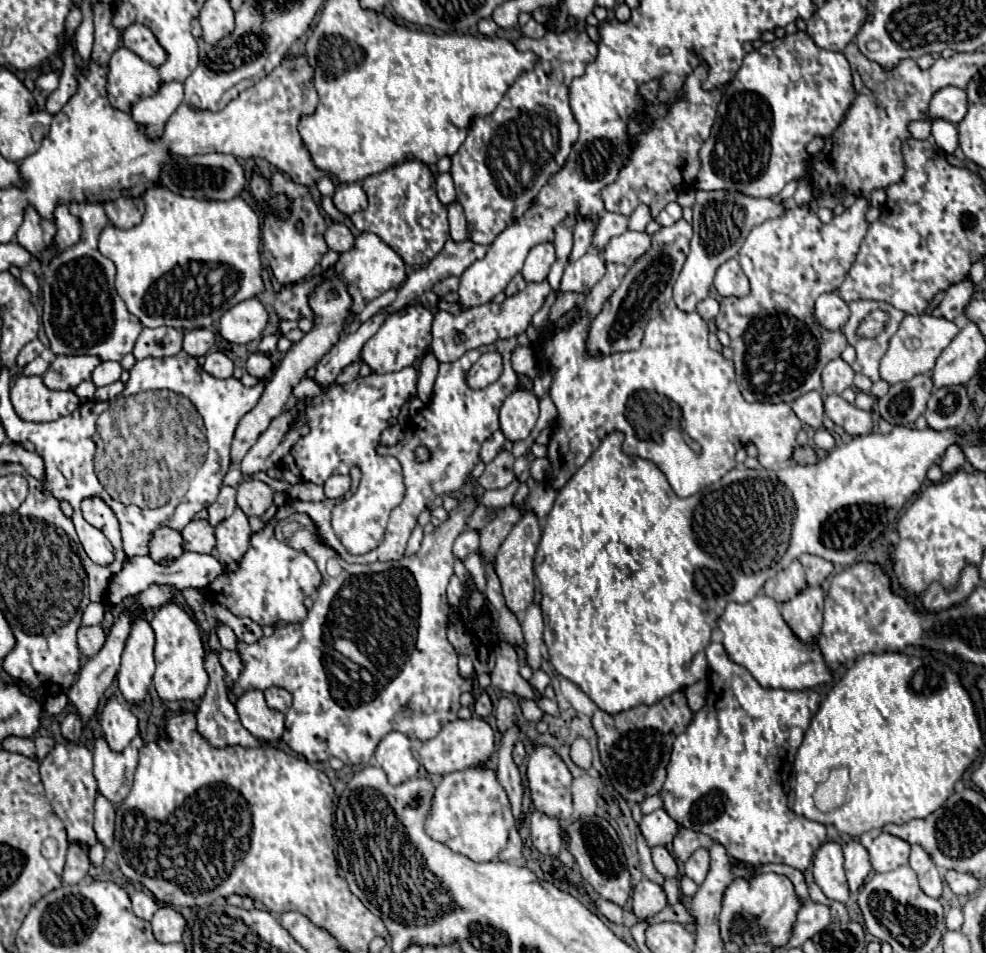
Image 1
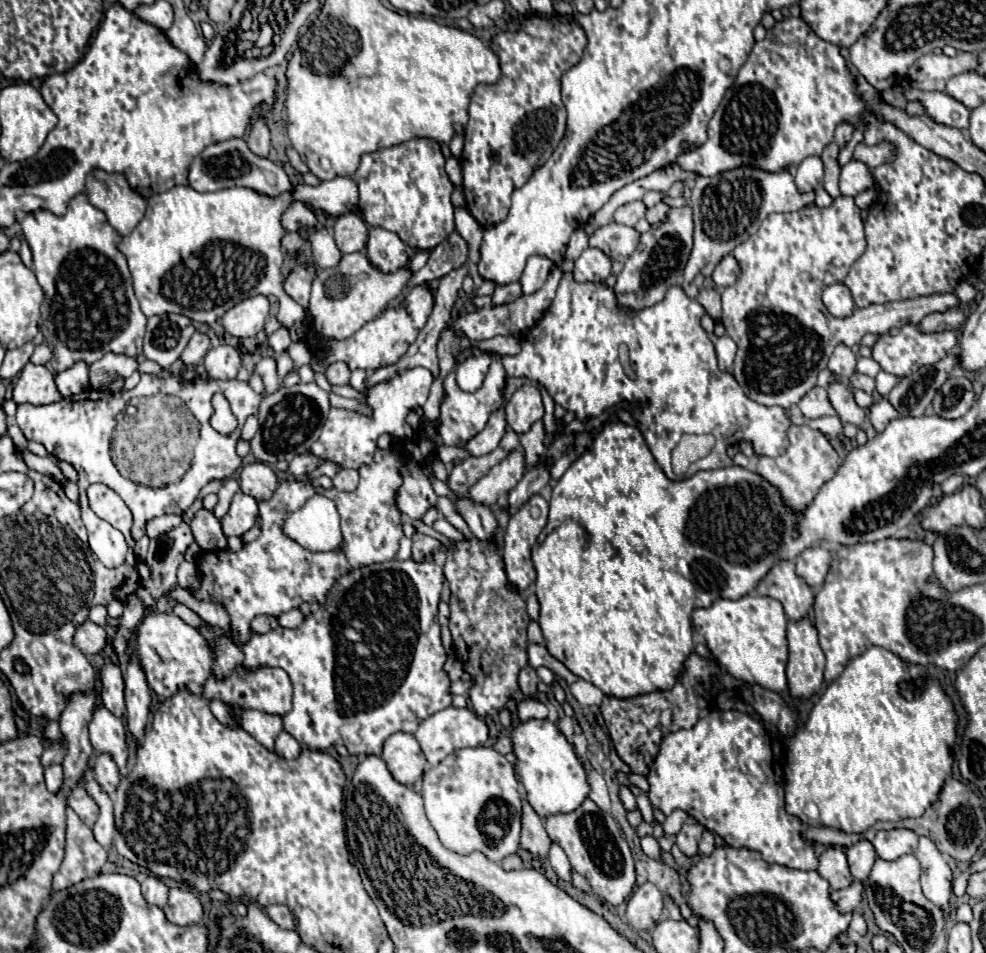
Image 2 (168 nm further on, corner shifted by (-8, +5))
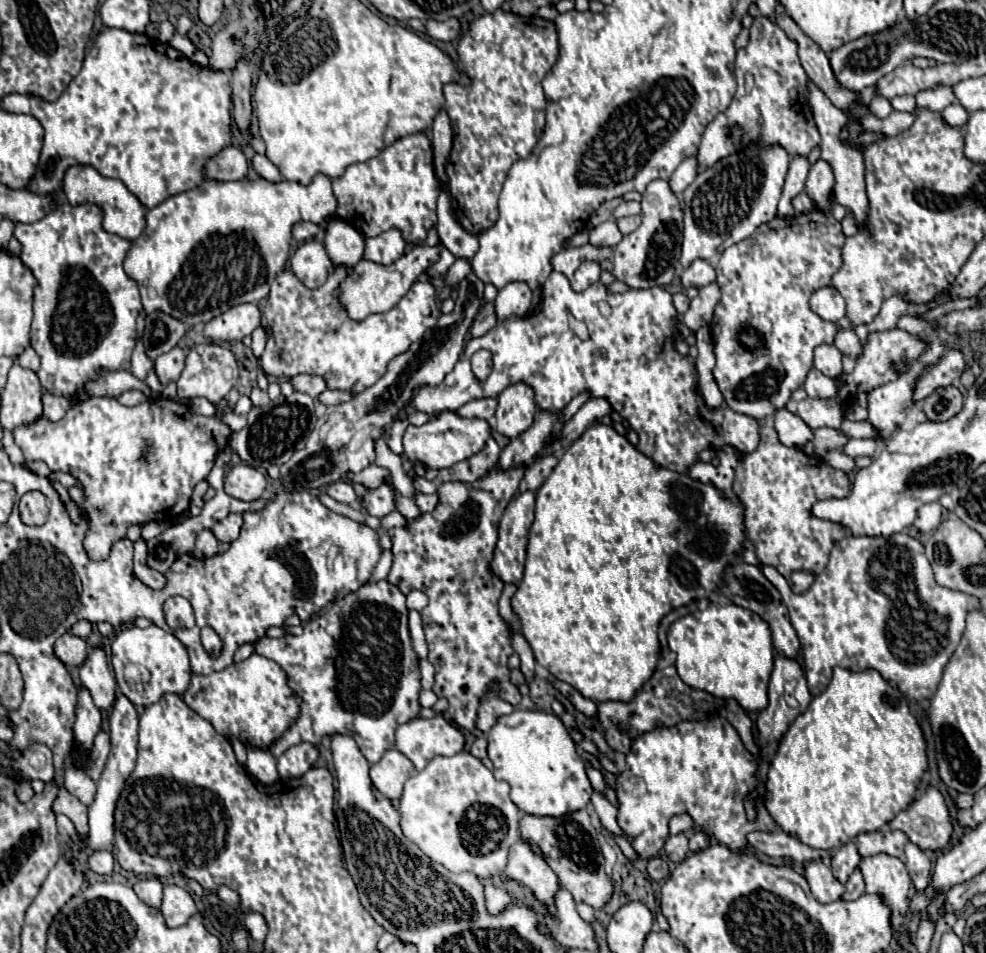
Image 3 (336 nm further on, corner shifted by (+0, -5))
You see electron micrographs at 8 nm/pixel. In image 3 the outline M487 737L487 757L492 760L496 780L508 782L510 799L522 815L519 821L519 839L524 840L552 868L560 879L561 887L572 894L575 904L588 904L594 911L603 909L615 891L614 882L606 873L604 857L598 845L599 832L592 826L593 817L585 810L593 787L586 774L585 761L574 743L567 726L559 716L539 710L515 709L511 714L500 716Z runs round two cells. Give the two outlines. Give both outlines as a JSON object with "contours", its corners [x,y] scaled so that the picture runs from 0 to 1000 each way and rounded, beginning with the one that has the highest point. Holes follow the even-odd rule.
{"contours":[[[[550,742],[547,745],[523,743],[518,749],[507,751],[493,773],[494,794],[499,797],[501,816],[515,821],[518,826],[517,838],[529,854],[565,858],[594,849],[601,826],[594,812],[589,789],[567,751],[551,746]]],[[[584,850],[573,856],[545,857],[530,853],[526,861],[526,880],[531,881],[560,911],[568,922],[569,931],[580,938],[583,949],[596,949],[602,956],[612,954],[624,935],[623,925],[615,916],[613,899],[606,887],[608,873],[600,867],[601,857],[596,851]]]]}

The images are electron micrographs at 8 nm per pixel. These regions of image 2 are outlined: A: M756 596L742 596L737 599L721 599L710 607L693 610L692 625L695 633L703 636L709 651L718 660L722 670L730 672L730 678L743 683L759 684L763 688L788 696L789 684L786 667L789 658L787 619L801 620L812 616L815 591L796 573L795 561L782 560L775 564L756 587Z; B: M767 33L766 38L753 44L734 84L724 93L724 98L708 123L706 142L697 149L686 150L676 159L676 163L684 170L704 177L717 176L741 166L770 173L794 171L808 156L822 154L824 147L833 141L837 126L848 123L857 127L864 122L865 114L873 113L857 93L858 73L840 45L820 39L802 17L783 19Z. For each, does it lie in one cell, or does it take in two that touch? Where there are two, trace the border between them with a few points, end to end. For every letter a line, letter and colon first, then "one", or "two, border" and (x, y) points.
A: two, border (756, 593), (774, 597), (781, 604), (787, 618)
B: one

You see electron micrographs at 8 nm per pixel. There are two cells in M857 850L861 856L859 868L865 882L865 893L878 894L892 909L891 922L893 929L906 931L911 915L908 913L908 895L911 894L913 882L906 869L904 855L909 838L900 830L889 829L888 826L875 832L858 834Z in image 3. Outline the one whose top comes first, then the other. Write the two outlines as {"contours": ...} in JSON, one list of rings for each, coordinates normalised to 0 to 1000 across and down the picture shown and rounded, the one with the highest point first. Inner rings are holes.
{"contours":[[[[898,867],[887,873],[870,875],[868,885],[873,901],[892,895],[917,901],[918,889],[922,886],[922,879],[917,873]]],[[[892,895],[873,901],[871,911],[877,925],[877,937],[897,942],[905,954],[906,975],[919,977],[924,965],[920,954],[926,925],[917,901]]]]}

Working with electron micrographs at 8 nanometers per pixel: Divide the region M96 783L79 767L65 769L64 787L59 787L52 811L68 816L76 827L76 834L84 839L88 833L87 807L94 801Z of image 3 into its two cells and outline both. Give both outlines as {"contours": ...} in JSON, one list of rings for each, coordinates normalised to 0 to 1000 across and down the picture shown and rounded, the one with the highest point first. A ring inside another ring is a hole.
{"contours":[[[[68,805],[66,807],[65,826],[71,833],[77,835],[83,844],[89,845],[95,841],[97,834],[97,822],[80,805]]],[[[60,826],[56,841],[53,841],[53,851],[56,852],[56,855],[69,856],[77,868],[77,875],[82,880],[88,877],[88,847],[67,827]]]]}

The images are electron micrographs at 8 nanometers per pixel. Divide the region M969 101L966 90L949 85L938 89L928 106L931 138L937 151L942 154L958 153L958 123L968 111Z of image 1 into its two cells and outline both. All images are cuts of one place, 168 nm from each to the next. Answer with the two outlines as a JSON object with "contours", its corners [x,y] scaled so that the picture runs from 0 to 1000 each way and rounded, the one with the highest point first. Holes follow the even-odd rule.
{"contours":[[[[962,89],[951,93],[945,100],[941,111],[941,121],[944,125],[959,125],[972,132],[982,116],[982,109],[980,94]]],[[[942,124],[944,134],[944,145],[948,149],[950,158],[955,158],[955,162],[972,161],[973,155],[973,140],[971,131],[959,125],[944,125]]]]}

